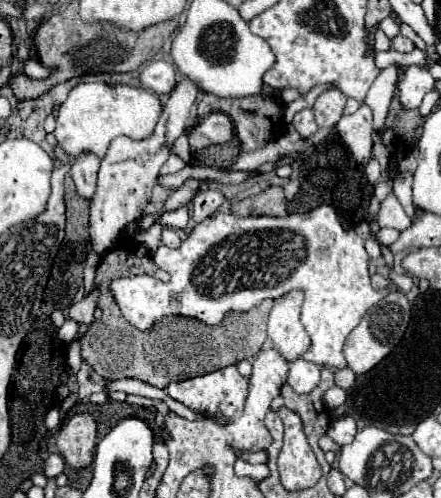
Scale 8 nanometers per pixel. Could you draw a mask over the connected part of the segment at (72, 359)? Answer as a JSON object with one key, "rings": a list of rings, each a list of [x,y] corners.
{"rings":[[[81,339],[79,341],[71,341],[69,344],[69,350],[66,360],[66,365],[70,374],[76,374],[81,366]]]}

